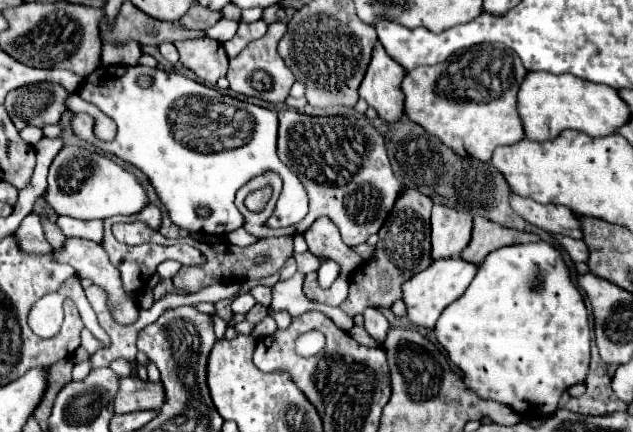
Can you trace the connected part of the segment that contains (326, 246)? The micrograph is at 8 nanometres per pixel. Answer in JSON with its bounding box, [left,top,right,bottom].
[305,218,363,274]

